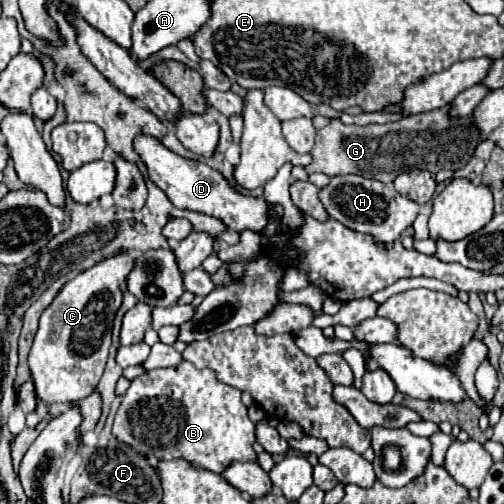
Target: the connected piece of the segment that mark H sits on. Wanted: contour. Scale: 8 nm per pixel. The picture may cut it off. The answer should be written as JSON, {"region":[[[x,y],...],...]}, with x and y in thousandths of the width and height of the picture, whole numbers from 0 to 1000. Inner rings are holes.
{"region":[[[716,347],[661,351],[657,363],[637,375],[633,391],[661,435],[677,438],[685,450],[700,458],[740,462],[740,470],[748,470],[748,478],[764,486],[780,486],[780,478],[796,466],[796,458],[819,446],[831,423],[831,407],[823,399],[812,399],[808,391],[796,391],[780,375],[780,363],[756,363]]]}

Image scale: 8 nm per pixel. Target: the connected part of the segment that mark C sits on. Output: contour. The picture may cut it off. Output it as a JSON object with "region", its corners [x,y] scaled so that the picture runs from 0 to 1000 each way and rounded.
{"region":[[[236,502],[220,514],[208,514],[181,534],[165,538],[149,554],[125,565],[121,581],[109,589],[109,597],[89,613],[89,621],[77,633],[77,653],[58,700],[58,732],[62,732],[62,752],[69,760],[69,784],[77,796],[85,796],[97,812],[105,804],[137,804],[153,800],[169,788],[177,788],[208,732],[212,716],[212,696],[220,685],[220,649],[224,649],[224,629],[228,617],[240,605],[240,573],[236,562],[252,550],[252,542],[264,530],[264,514],[252,502]]]}

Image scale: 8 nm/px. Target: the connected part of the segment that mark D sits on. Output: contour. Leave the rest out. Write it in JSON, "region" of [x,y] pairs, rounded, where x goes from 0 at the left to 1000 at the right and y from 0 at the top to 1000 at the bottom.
{"region":[[[296,268],[272,272],[268,296],[296,335],[296,355],[327,379],[327,387],[343,399],[347,411],[423,427],[466,458],[482,458],[482,454],[518,458],[530,446],[534,427],[530,427],[526,395],[522,391],[486,391],[478,383],[470,383],[466,375],[454,371],[446,351],[435,339],[427,339],[423,331],[415,331],[411,323],[367,315],[367,312],[335,300],[308,272],[296,272]]]}

